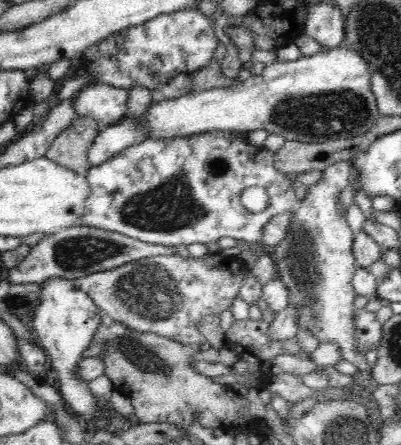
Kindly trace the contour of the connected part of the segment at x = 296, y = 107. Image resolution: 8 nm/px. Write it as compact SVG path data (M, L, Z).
M345 46L339 49L327 49L312 56L303 56L293 61L274 61L264 66L261 74L252 75L243 82L228 87L215 87L204 91L193 91L179 98L152 102L149 110L143 114L143 122L132 120L125 114L122 120L101 129L94 144L87 152L91 166L97 166L116 154L119 154L145 140L163 140L165 138L187 137L205 131L219 130L231 132L249 132L267 130L282 136L285 141L301 143L321 143L329 140L354 138L365 134L381 115L375 95L371 92L371 71L367 59Z

